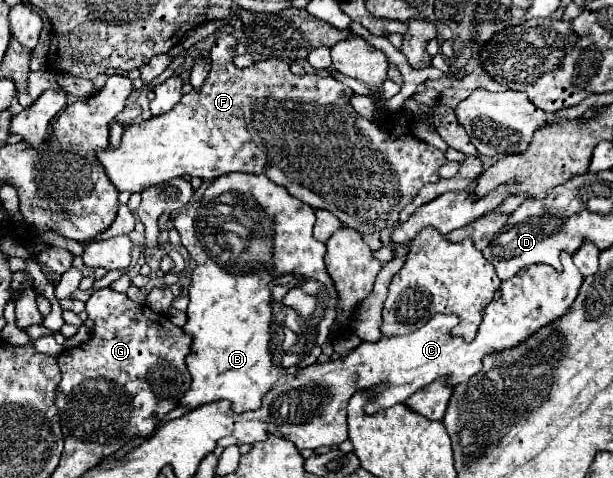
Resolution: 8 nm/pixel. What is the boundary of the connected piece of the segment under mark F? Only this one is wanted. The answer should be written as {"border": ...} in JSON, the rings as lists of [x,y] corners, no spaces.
{"border":[[[220,35],[210,51],[210,73],[200,89],[200,93],[196,91],[190,91],[186,93],[180,103],[168,111],[166,115],[160,115],[160,117],[152,117],[148,121],[142,121],[142,123],[136,123],[136,125],[130,125],[124,129],[124,135],[122,135],[122,141],[118,147],[108,147],[108,149],[98,149],[96,151],[96,159],[98,163],[104,167],[108,179],[112,181],[112,185],[118,189],[118,193],[122,191],[128,191],[128,193],[142,193],[144,189],[148,187],[156,187],[160,183],[166,183],[170,179],[176,179],[176,177],[182,177],[182,175],[190,175],[190,177],[198,177],[198,179],[216,179],[220,175],[226,175],[226,173],[232,173],[232,171],[238,171],[238,173],[264,173],[268,175],[274,183],[282,185],[288,189],[290,195],[302,199],[304,203],[308,203],[310,207],[314,209],[328,209],[330,213],[334,213],[346,227],[352,227],[356,231],[360,231],[362,235],[364,233],[378,233],[386,227],[392,227],[396,221],[398,221],[398,213],[416,197],[416,193],[420,191],[420,187],[424,187],[426,183],[436,183],[440,179],[438,175],[438,169],[446,163],[446,157],[444,157],[444,151],[438,151],[436,147],[416,139],[412,133],[410,133],[410,117],[404,113],[404,111],[398,111],[394,115],[390,115],[390,125],[382,127],[382,125],[376,125],[372,121],[366,121],[362,119],[354,107],[350,105],[348,101],[348,95],[352,93],[350,87],[342,85],[340,81],[336,81],[334,77],[318,77],[318,75],[294,75],[290,71],[290,65],[282,59],[266,59],[266,61],[258,61],[246,69],[236,69],[234,63],[232,63],[232,45],[236,43],[234,35]]]}

